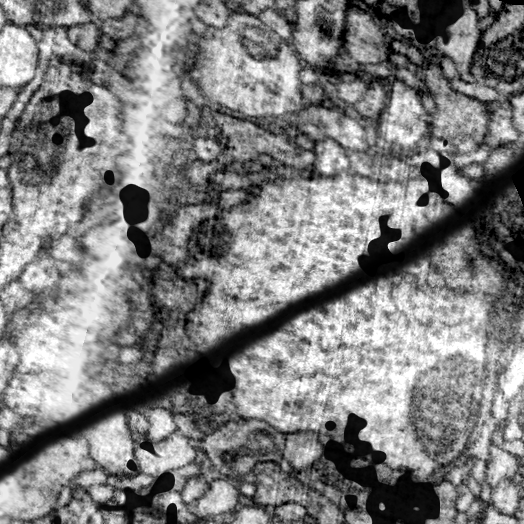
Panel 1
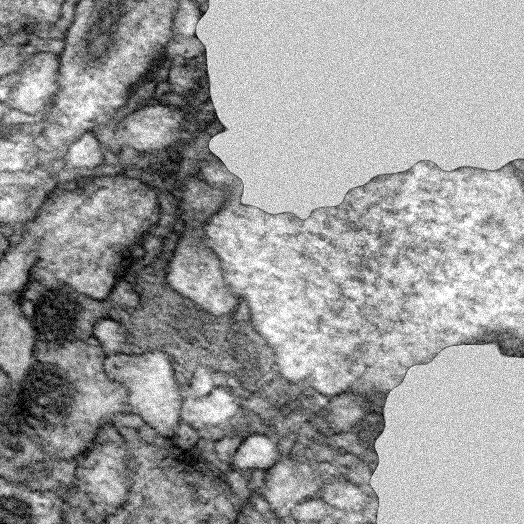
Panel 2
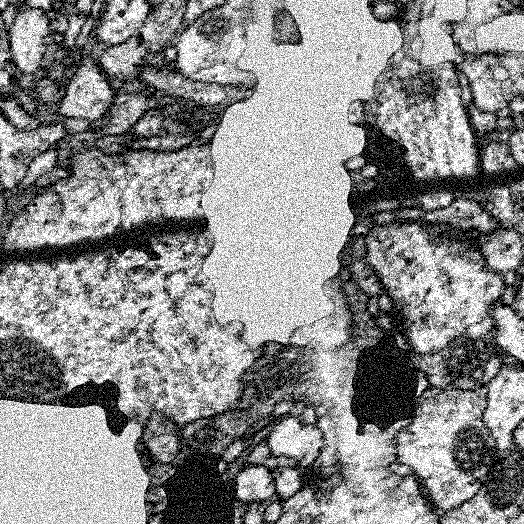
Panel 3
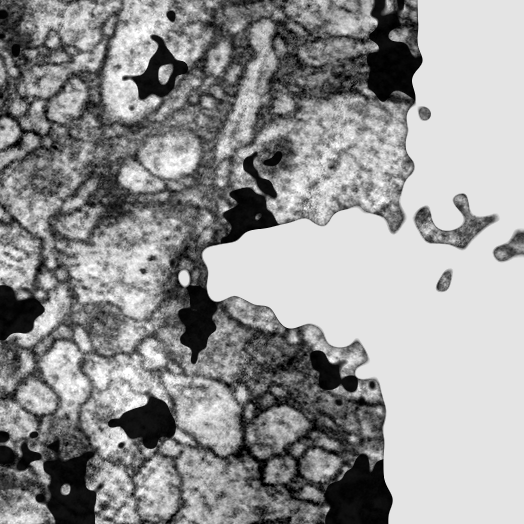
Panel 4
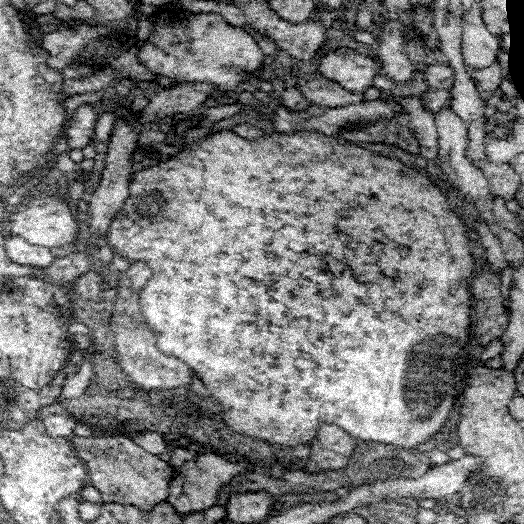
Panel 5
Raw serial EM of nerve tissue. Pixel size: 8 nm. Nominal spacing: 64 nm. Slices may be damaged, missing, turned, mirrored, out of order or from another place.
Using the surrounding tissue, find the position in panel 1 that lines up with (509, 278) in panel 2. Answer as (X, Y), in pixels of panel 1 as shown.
(455, 297)

